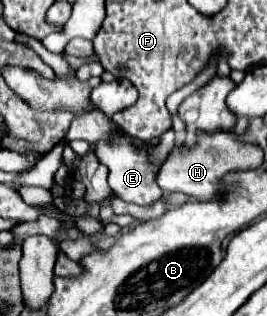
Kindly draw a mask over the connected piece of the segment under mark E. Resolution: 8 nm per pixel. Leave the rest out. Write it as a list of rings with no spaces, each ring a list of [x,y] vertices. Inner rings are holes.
[[[120,136],[120,138],[112,138],[110,142],[98,142],[94,146],[94,152],[98,154],[100,162],[104,166],[108,166],[110,174],[108,174],[108,184],[112,188],[112,192],[116,196],[120,196],[124,202],[132,202],[138,206],[152,206],[158,198],[162,198],[162,188],[156,184],[156,174],[158,168],[154,164],[148,162],[146,152],[138,150],[130,138]]]

